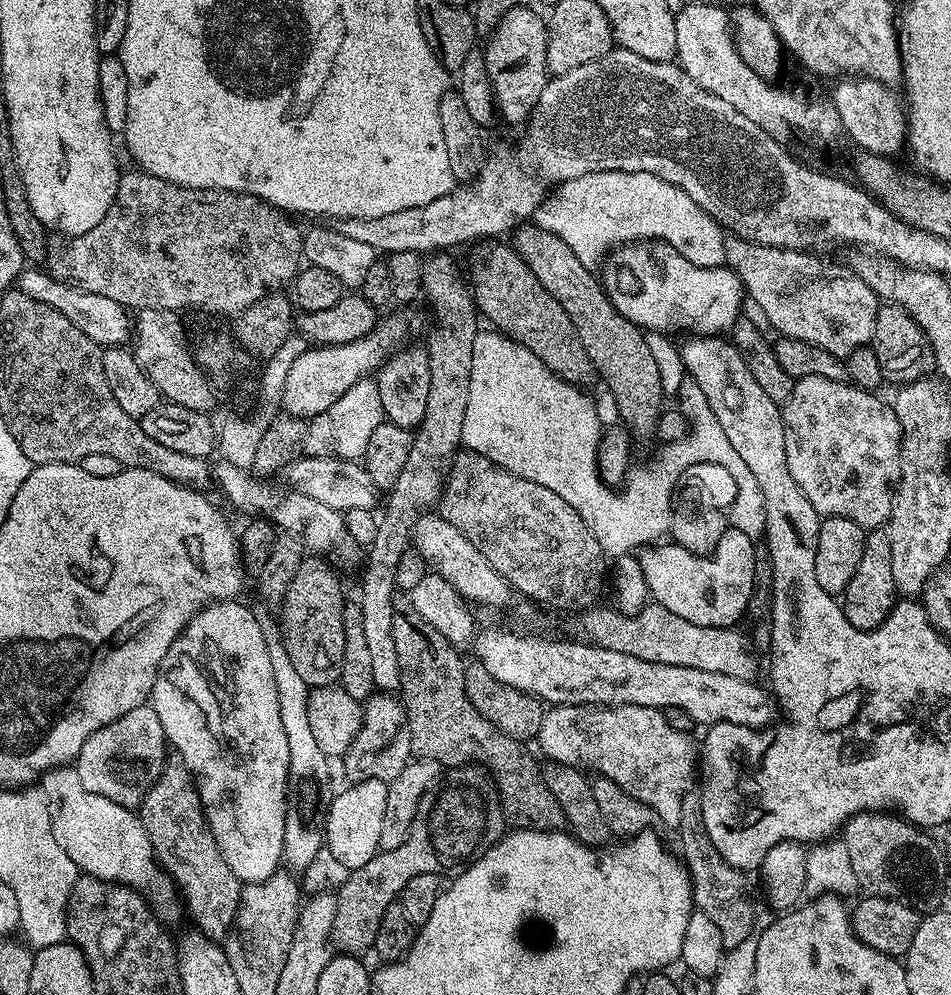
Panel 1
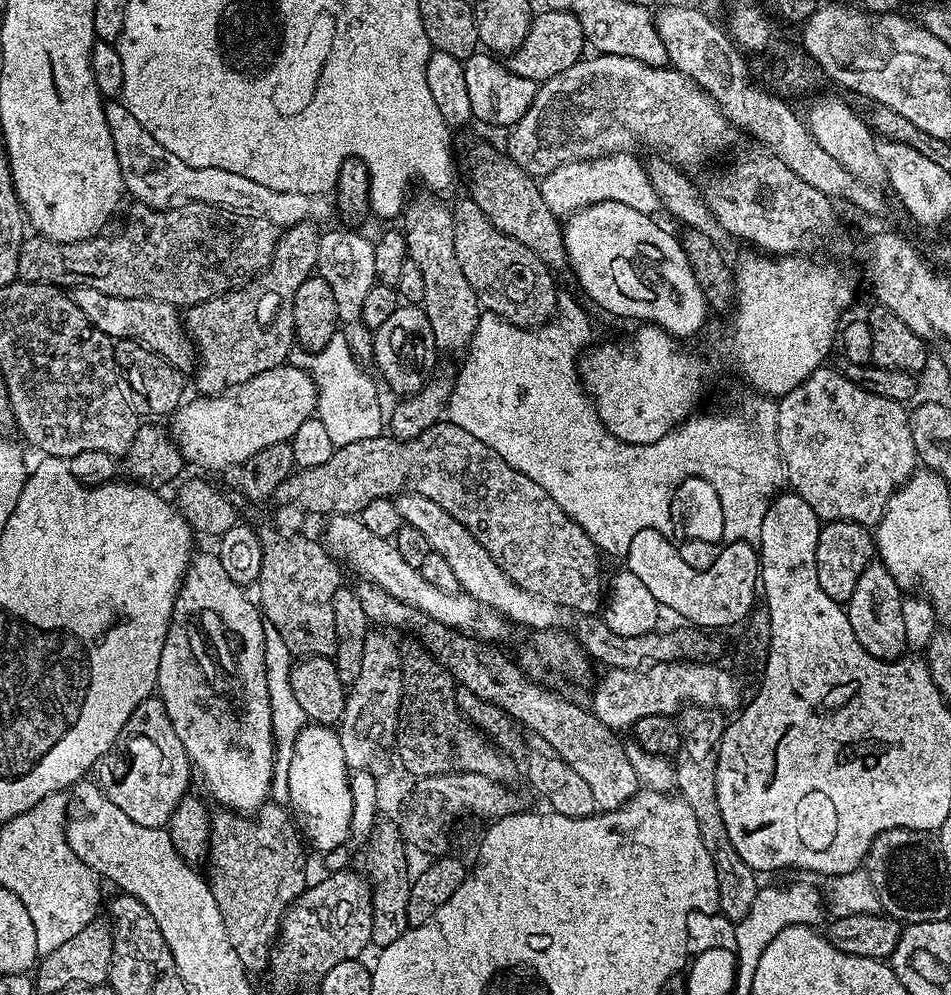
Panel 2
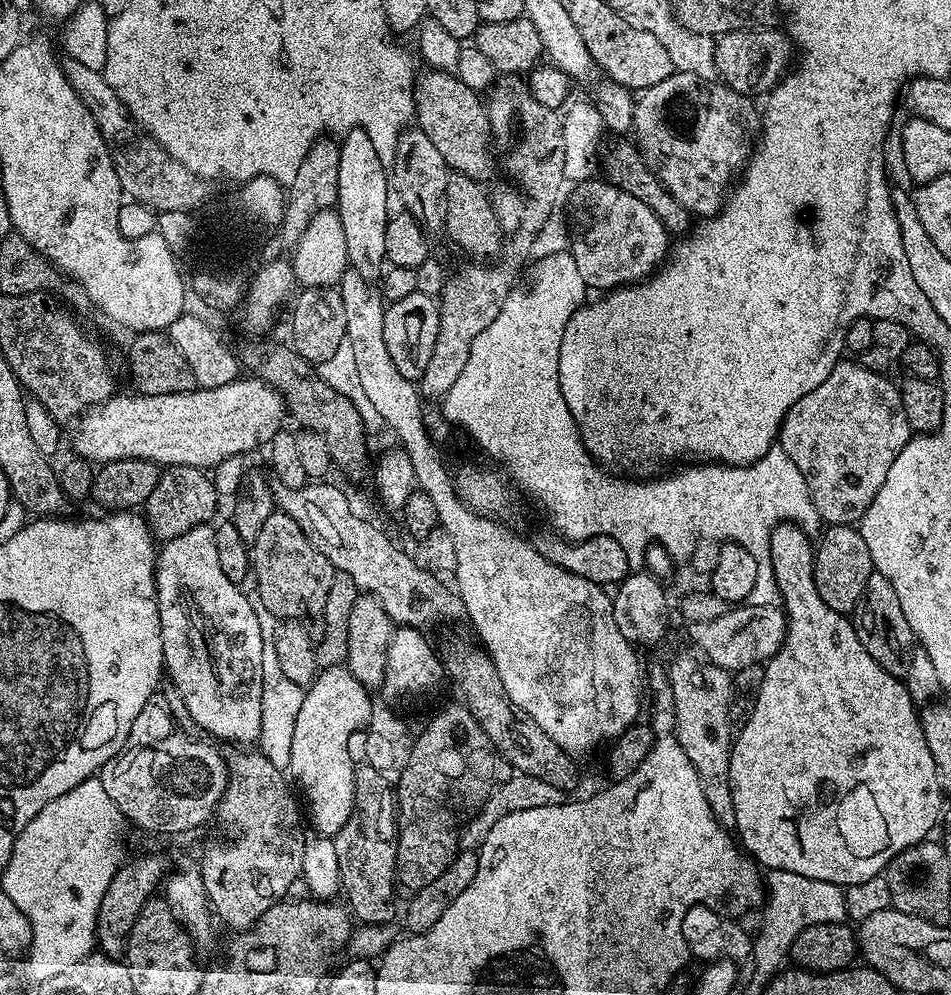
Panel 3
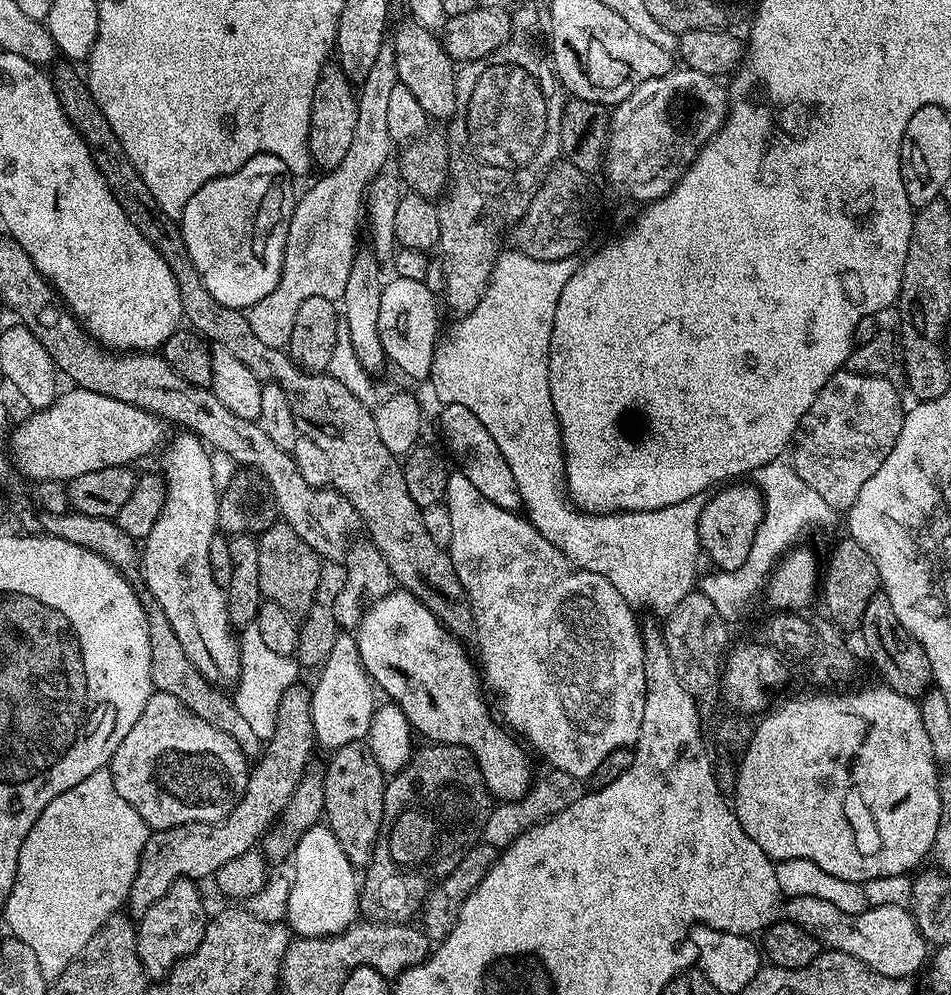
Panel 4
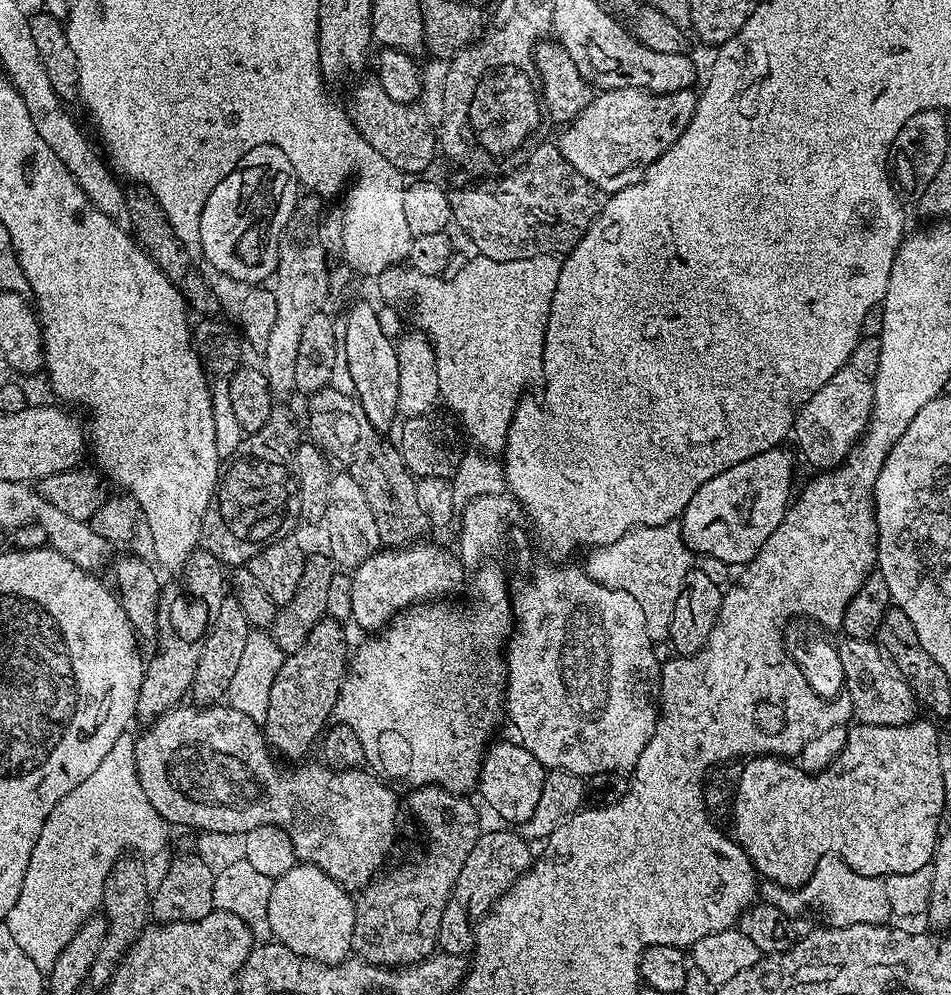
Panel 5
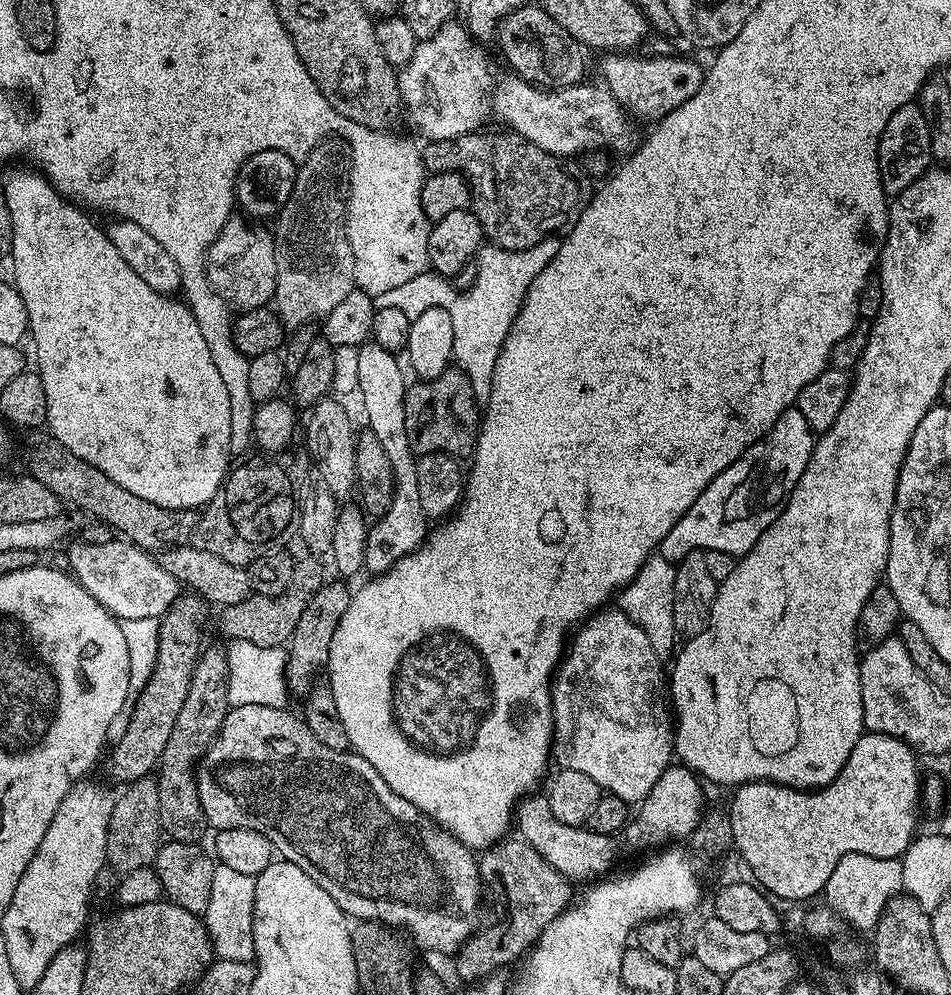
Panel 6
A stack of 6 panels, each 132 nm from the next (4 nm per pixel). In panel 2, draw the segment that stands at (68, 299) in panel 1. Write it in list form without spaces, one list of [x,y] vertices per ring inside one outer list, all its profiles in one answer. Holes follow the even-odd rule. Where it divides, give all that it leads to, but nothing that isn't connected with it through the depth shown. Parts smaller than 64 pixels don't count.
[[[78,288],[71,293],[72,300],[78,309],[104,334],[113,341],[137,340],[151,352],[156,352],[166,362],[170,362],[179,372],[191,373],[198,364],[198,353],[188,335],[177,305],[167,304],[164,300],[142,298],[118,298],[102,294],[93,288]]]

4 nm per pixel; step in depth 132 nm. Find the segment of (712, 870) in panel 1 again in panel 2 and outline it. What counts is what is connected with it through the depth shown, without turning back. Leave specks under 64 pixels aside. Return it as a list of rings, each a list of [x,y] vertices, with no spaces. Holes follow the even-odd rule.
[[[688,706],[679,713],[678,723],[680,748],[674,753],[675,787],[680,799],[686,802],[686,806],[690,806],[698,824],[698,834],[702,834],[702,846],[706,846],[714,862],[714,870],[718,874],[720,912],[735,922],[750,914],[750,906],[754,906],[758,891],[758,876],[750,866],[746,866],[746,862],[742,862],[742,858],[738,858],[738,850],[734,850],[734,842],[730,842],[730,834],[726,834],[726,822],[722,822],[722,810],[718,810],[716,751],[726,727],[726,716],[714,708]]]

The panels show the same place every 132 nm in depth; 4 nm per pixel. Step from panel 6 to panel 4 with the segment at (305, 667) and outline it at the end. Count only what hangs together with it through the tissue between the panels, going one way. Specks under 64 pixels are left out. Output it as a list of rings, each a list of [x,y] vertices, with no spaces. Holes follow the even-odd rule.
[[[297,686],[286,690],[282,694],[282,702],[278,706],[278,722],[274,734],[266,741],[266,747],[262,752],[262,759],[259,759],[248,774],[248,788],[242,794],[242,798],[236,802],[234,810],[223,820],[210,822],[194,822],[193,824],[183,824],[173,828],[161,828],[155,834],[149,835],[146,846],[142,850],[142,858],[138,862],[138,874],[134,874],[134,882],[130,886],[130,894],[126,901],[127,907],[132,907],[131,915],[139,918],[166,894],[166,890],[171,888],[178,880],[194,880],[203,882],[204,879],[215,877],[216,872],[226,862],[234,862],[242,854],[253,851],[264,840],[266,833],[277,823],[288,803],[292,801],[294,790],[302,782],[302,778],[309,771],[308,759],[312,756],[312,748],[315,747],[314,724],[310,714],[312,705],[312,693],[307,687]]]

